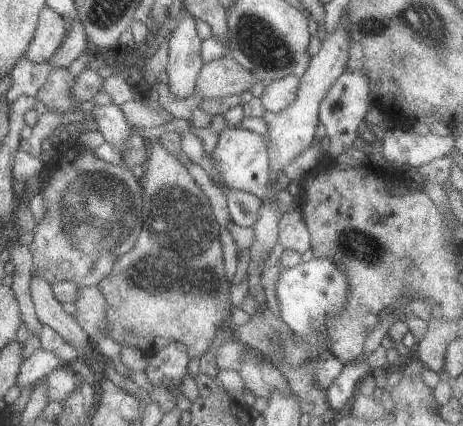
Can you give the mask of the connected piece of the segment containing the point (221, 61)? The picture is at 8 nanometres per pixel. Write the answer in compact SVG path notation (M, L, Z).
M223 56L221 58L206 62L195 77L195 88L192 94L200 95L202 99L211 97L224 97L227 95L240 95L243 91L248 91L252 84L261 82L249 70L237 64L231 56Z

